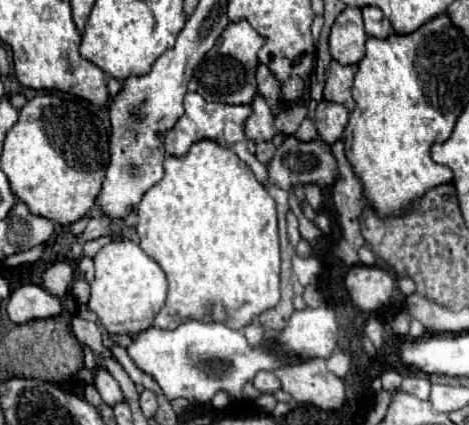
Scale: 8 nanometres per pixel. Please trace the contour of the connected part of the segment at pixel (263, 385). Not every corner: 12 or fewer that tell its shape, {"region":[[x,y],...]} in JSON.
{"region":[[258,371],[252,385],[260,393],[276,393],[278,377],[270,371]]}

